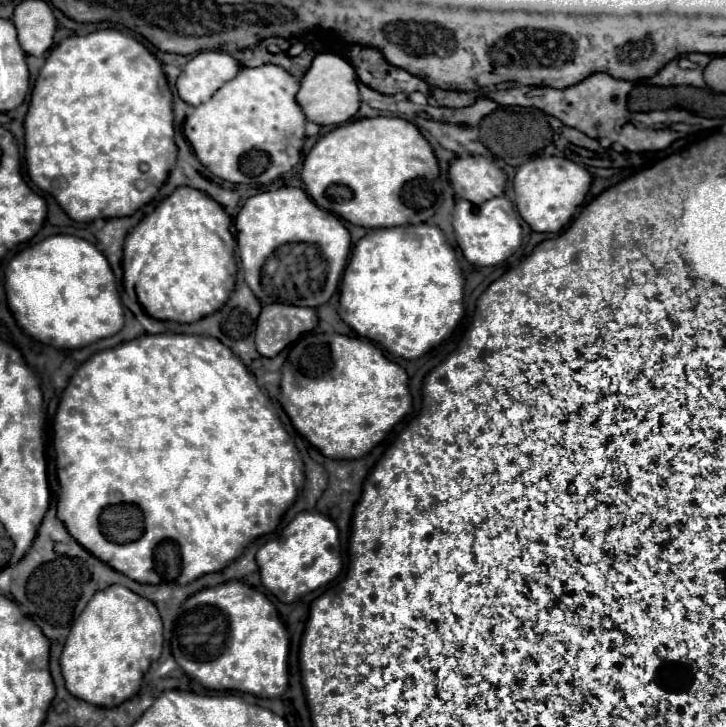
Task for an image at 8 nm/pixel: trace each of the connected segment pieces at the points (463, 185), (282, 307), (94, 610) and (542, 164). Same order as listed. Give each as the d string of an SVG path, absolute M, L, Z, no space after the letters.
M471 155L467 159L457 157L449 167L449 181L457 197L471 203L485 203L503 195L507 175L495 165L493 159L483 155Z
M285 303L265 305L255 329L255 345L263 357L275 357L301 333L317 325L313 307L293 307Z
M111 585L93 595L85 611L75 619L69 631L69 637L61 653L61 673L65 679L65 687L69 689L71 695L91 705L117 707L139 691L143 673L151 667L153 661L161 657L161 649L163 649L163 623L157 607L149 599L139 597L137 593L133 593L123 585Z
M535 157L517 169L513 183L515 205L529 227L539 233L559 233L571 221L577 207L585 201L591 187L591 175L587 169L565 157Z

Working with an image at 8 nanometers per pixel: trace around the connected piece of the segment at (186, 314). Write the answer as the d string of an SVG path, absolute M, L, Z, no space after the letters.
M177 187L125 237L122 258L123 278L121 281L116 279L118 293L120 287L124 288L141 303L146 313L164 323L167 321L179 325L193 323L205 315L215 313L229 299L237 279L236 241L229 229L231 224L232 219L225 213L225 209L217 201L213 201L207 193L201 193L191 187Z

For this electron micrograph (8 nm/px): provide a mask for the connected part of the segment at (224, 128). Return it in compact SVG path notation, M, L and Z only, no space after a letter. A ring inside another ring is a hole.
M261 65L261 67L255 67L255 69L243 67L239 71L239 75L233 77L229 83L225 83L209 101L205 101L199 107L195 107L195 111L185 121L185 129L183 129L185 137L189 139L189 143L191 143L193 151L195 151L195 155L197 155L197 159L201 161L201 165L207 167L213 175L217 175L217 177L221 177L225 181L231 181L231 183L249 183L249 185L265 185L265 183L277 179L279 175L287 173L291 167L295 167L299 163L299 159L301 159L301 149L303 149L303 141L305 141L305 123L307 123L305 121L305 113L301 111L301 107L295 101L295 93L297 91L299 91L299 81L293 75L289 75L283 67L277 67L277 65Z

